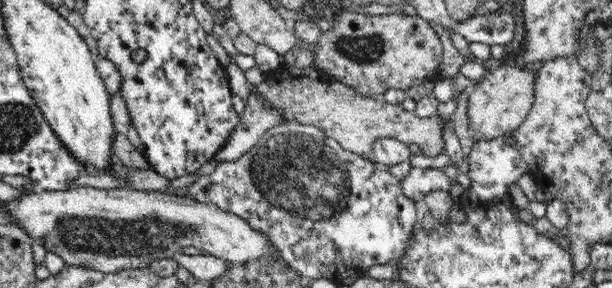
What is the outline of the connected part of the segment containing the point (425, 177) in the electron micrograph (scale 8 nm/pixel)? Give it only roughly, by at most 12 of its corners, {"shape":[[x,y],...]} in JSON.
{"shape":[[410,167],[401,179],[408,199],[422,205],[425,194],[451,190],[443,170]]}

